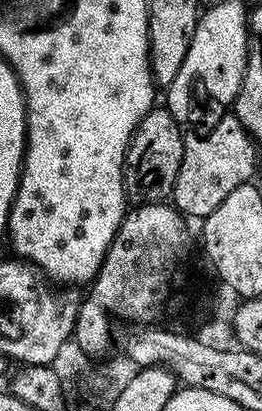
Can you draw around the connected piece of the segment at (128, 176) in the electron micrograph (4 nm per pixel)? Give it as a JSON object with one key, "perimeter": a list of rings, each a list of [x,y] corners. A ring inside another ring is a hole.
{"perimeter":[[[152,108],[137,124],[133,136],[129,140],[129,148],[123,165],[123,188],[127,191],[128,199],[135,204],[149,202],[163,202],[172,197],[177,172],[181,168],[181,156],[183,155],[183,136],[185,130],[178,120],[165,108]]]}

